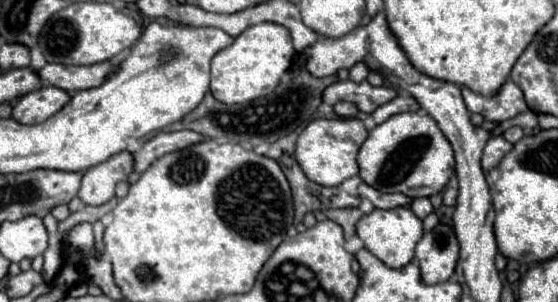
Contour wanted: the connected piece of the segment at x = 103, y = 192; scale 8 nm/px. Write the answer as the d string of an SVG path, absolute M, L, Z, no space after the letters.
M130 151L112 155L108 161L98 163L82 173L78 197L86 205L102 205L114 197L114 187L120 181L120 171L128 177L134 171L134 157Z

